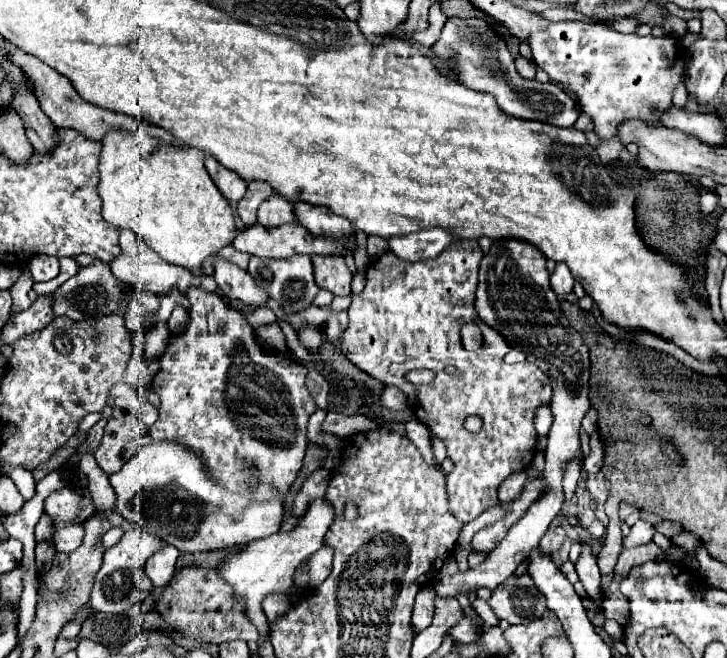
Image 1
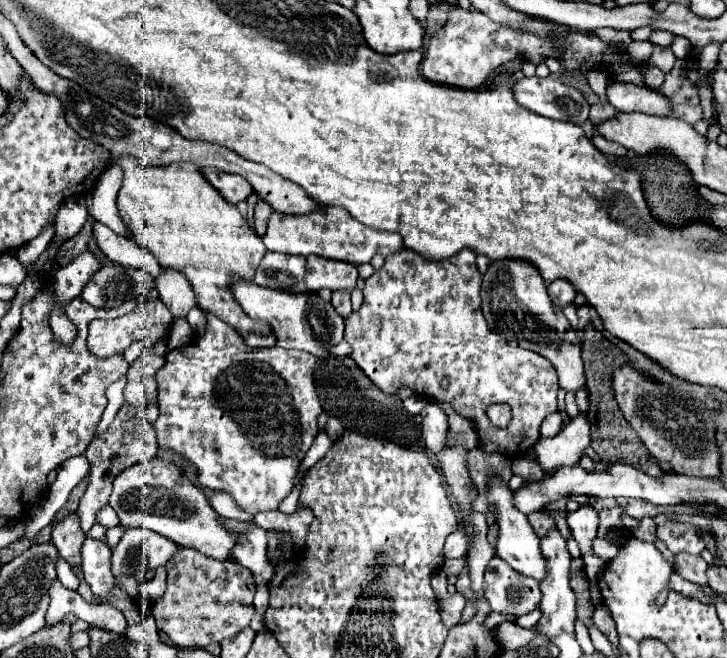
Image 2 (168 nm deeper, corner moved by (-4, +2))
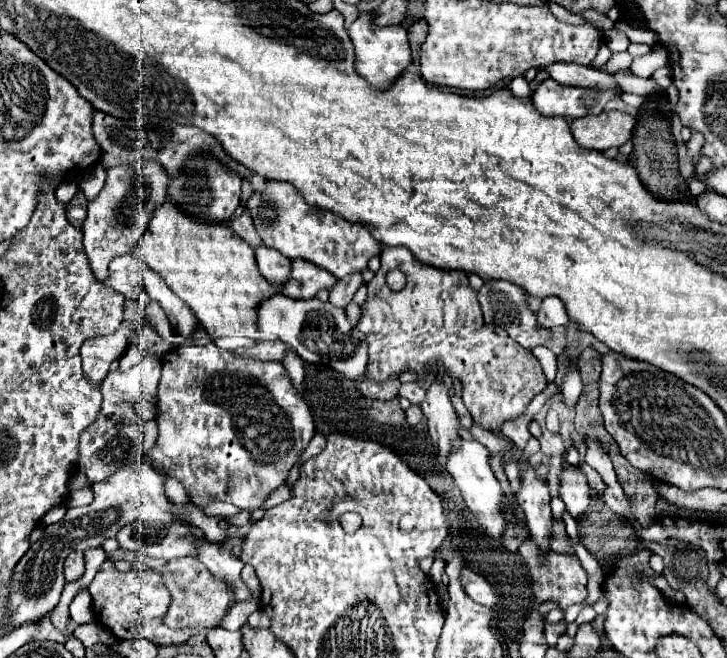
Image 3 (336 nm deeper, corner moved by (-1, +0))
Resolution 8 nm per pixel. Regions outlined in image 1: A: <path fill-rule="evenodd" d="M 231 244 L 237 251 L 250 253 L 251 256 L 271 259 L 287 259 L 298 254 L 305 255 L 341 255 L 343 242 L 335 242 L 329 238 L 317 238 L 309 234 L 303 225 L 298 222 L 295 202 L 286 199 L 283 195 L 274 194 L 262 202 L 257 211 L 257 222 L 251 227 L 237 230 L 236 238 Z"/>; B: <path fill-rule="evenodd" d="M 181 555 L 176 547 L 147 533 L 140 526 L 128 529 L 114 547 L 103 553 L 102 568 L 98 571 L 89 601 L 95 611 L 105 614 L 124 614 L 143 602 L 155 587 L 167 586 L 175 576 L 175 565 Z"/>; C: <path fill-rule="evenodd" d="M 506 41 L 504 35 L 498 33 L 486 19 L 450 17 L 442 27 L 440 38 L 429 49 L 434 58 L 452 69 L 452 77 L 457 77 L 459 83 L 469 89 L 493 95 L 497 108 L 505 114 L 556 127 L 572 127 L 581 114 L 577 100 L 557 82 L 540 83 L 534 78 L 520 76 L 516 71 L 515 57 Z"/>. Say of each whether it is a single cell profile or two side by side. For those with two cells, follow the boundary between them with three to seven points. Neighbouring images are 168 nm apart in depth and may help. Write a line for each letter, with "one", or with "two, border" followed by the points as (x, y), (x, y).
A: two, border (257, 221), (264, 226), (275, 226), (277, 224), (297, 221)
B: two, border (161, 541), (144, 565), (145, 573), (155, 586)
C: one

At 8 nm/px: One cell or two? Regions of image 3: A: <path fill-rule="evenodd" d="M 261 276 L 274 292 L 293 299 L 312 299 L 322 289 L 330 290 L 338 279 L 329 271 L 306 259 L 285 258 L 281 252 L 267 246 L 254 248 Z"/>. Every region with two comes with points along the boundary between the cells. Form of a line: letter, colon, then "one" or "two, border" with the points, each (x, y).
A: two, border (291, 260), (288, 281), (284, 285), (282, 292)

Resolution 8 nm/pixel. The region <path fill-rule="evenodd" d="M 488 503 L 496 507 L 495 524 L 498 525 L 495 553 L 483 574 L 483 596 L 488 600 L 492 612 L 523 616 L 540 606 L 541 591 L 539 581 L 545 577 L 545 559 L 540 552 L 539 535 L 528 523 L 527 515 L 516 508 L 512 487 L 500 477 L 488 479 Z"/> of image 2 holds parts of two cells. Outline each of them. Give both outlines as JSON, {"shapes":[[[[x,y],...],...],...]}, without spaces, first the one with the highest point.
{"shapes":[[[[490,477],[488,479],[488,503],[492,503],[496,507],[495,524],[498,525],[498,539],[496,539],[495,553],[503,561],[510,565],[512,570],[525,575],[525,577],[534,578],[536,581],[545,577],[545,559],[540,552],[539,535],[534,533],[534,529],[528,523],[527,515],[521,513],[516,508],[513,501],[512,487],[505,483],[500,477]]],[[[494,556],[484,568],[483,596],[492,612],[518,617],[540,606],[541,591],[536,579],[512,570],[506,561]]]]}

